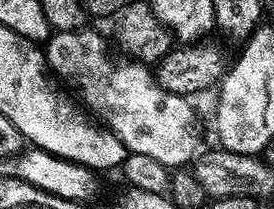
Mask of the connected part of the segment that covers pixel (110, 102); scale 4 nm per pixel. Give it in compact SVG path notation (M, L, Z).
M81 27L57 30L44 47L45 64L59 79L64 79L79 95L83 106L92 112L125 145L127 152L147 155L167 168L175 166L174 159L191 160L195 154L196 115L187 98L174 95L157 84L155 74L140 62L126 59L118 64L110 59L110 51L105 39L96 31Z

